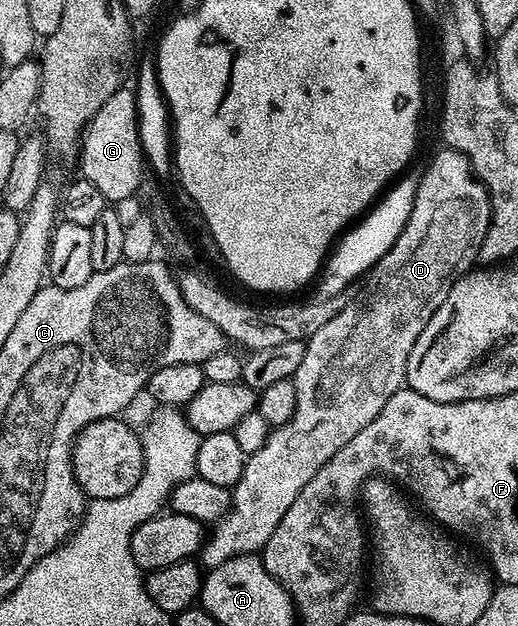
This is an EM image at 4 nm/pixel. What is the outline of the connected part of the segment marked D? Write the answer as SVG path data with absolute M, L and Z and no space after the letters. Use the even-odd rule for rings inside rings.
M447 147L441 151L431 158L426 173L423 171L419 175L412 214L408 214L408 222L404 230L400 230L400 238L396 238L392 250L388 250L388 254L384 254L384 258L370 269L362 293L359 291L354 301L340 310L332 322L320 326L320 330L305 341L302 361L292 377L296 386L296 410L288 422L271 431L260 450L247 455L244 474L240 474L240 482L232 489L232 507L213 525L214 533L211 536L209 533L203 543L200 560L207 569L237 556L261 553L276 526L280 526L280 518L288 514L288 506L296 502L296 494L316 478L320 466L324 466L324 462L328 462L328 458L332 458L332 454L345 444L352 442L352 438L356 438L356 434L360 434L360 430L364 430L364 426L384 410L384 402L388 402L388 398L406 384L408 354L412 354L416 338L420 338L432 314L440 310L444 298L448 298L448 290L452 290L454 283L475 267L484 234L490 225L490 196L474 175L464 154Z

